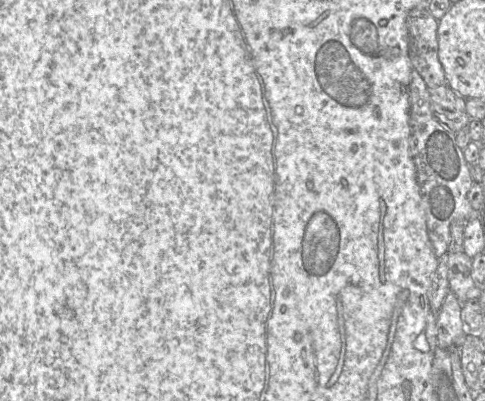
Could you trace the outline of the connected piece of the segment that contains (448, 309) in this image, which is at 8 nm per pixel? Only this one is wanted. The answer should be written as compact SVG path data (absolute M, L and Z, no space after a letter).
M451 291L445 297L436 315L438 346L458 347L467 331L462 320L462 304Z

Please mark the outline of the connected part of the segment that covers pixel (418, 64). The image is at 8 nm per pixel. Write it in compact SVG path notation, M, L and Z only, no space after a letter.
M425 4L411 9L406 17L408 54L411 69L416 71L428 87L446 85L446 77L438 58L438 20L433 17Z

